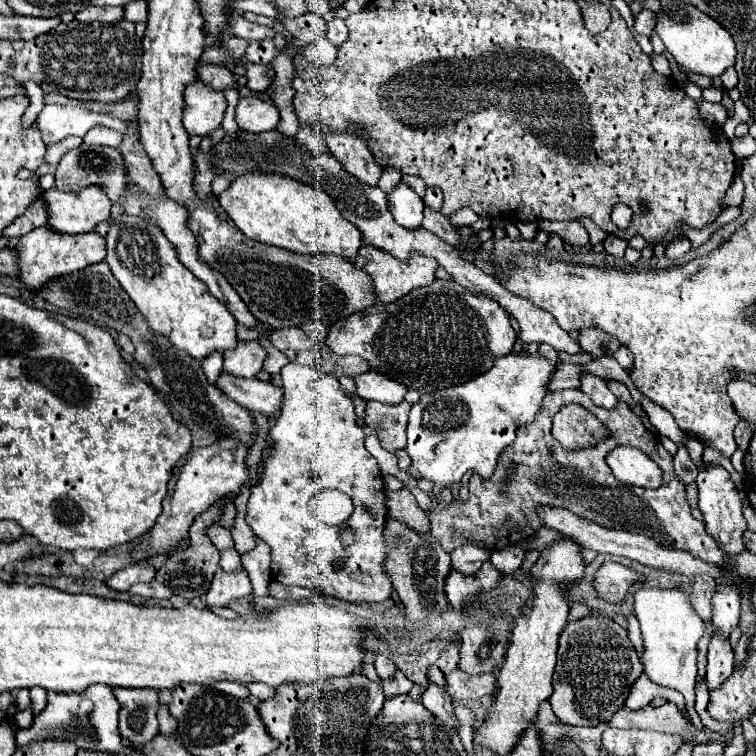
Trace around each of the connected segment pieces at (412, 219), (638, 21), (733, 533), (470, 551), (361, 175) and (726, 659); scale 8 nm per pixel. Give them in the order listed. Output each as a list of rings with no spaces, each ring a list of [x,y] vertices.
[[[403,182],[395,188],[395,192],[391,192],[389,200],[389,210],[395,218],[395,222],[403,228],[409,230],[417,230],[421,228],[423,222],[423,200]]]
[[[641,10],[639,14],[635,14],[635,26],[633,26],[633,30],[637,34],[651,36],[653,28],[655,28],[655,14],[651,10]]]
[[[705,464],[699,468],[697,476],[697,488],[699,488],[699,510],[705,518],[707,532],[717,540],[717,544],[727,554],[739,554],[745,550],[743,544],[743,532],[747,530],[747,522],[741,514],[741,498],[735,490],[735,484],[729,478],[729,472],[719,464]]]
[[[465,544],[451,552],[453,568],[457,572],[461,572],[463,576],[471,576],[471,574],[479,572],[481,564],[485,560],[489,560],[489,556],[491,556],[491,552],[487,552],[487,548],[481,548],[477,544]]]
[[[322,134],[327,142],[331,154],[343,164],[351,176],[367,186],[377,186],[383,170],[375,164],[371,152],[367,150],[367,144],[363,138],[353,136],[353,134]]]
[[[721,630],[715,632],[715,636],[709,642],[709,654],[707,654],[707,686],[709,690],[719,688],[723,680],[733,672],[733,648],[729,642],[729,636],[725,636]]]

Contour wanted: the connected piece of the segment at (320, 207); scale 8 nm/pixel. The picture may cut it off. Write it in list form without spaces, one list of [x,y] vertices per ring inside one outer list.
[[[245,172],[241,176],[235,176],[229,184],[229,188],[219,196],[219,204],[229,214],[229,218],[235,222],[239,230],[251,240],[273,244],[297,254],[337,254],[347,260],[353,260],[357,256],[357,250],[361,248],[361,232],[341,216],[335,202],[321,190],[309,188],[309,184],[303,184],[295,178],[287,178],[281,174],[263,174],[263,172]]]

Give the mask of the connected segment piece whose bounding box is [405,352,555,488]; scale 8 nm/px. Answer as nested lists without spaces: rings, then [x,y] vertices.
[[[511,352],[495,360],[491,370],[477,376],[475,380],[469,380],[467,384],[447,388],[437,394],[421,396],[421,400],[413,404],[409,412],[407,446],[405,446],[411,458],[411,466],[419,472],[419,480],[431,482],[433,488],[451,488],[453,484],[459,484],[471,472],[479,472],[483,478],[491,476],[491,472],[495,470],[499,452],[515,440],[517,426],[525,424],[527,420],[533,420],[535,412],[539,412],[539,404],[543,396],[547,394],[545,384],[553,370],[555,366],[551,366],[539,354],[525,352],[519,356]]]

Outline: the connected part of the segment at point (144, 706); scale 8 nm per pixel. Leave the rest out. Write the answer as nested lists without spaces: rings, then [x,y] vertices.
[[[115,688],[119,702],[119,732],[133,744],[149,742],[157,732],[157,710],[159,698],[155,690]]]

